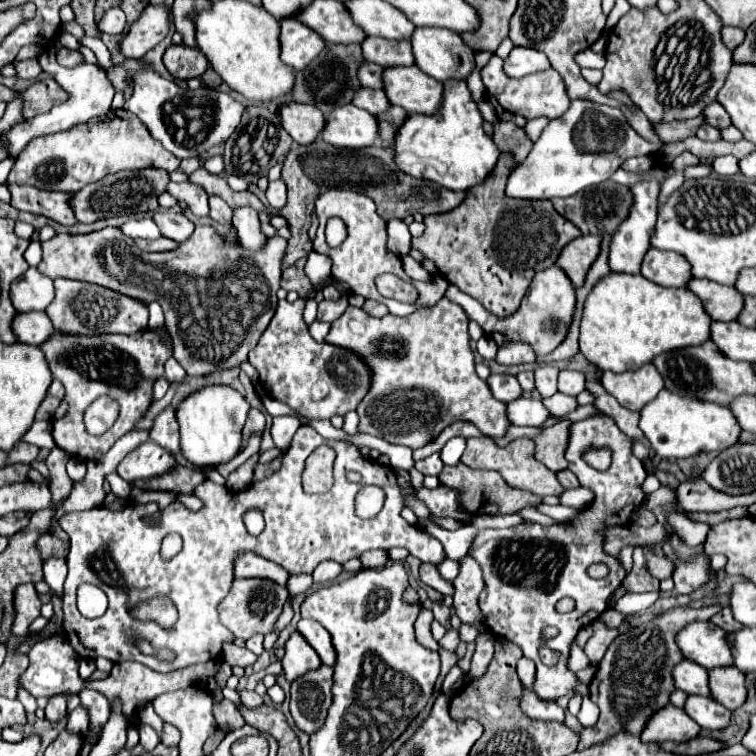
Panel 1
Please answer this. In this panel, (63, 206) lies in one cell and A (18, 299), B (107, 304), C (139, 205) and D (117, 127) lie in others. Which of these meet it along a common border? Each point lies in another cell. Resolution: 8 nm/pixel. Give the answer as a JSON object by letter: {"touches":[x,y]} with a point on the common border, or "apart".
{"A":"apart","B":"apart","C":{"touches":[73,209]},"D":{"touches":[40,188]}}

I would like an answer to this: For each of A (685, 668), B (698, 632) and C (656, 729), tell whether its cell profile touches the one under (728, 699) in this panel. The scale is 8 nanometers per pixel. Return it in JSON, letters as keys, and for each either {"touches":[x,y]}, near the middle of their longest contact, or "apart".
{"A":{"touches":[708,685]},"B":{"touches":[720,666]},"C":"apart"}

